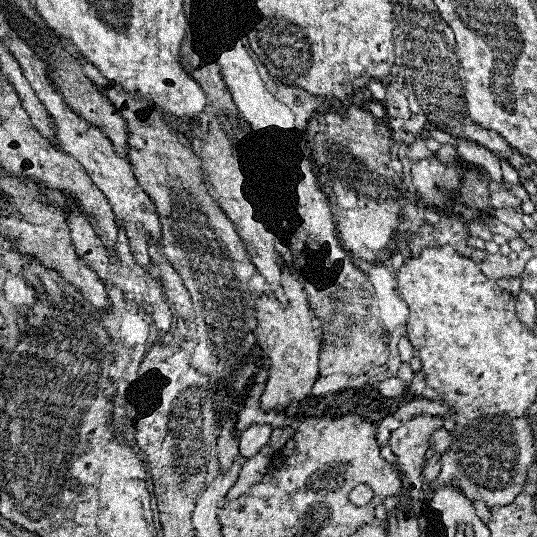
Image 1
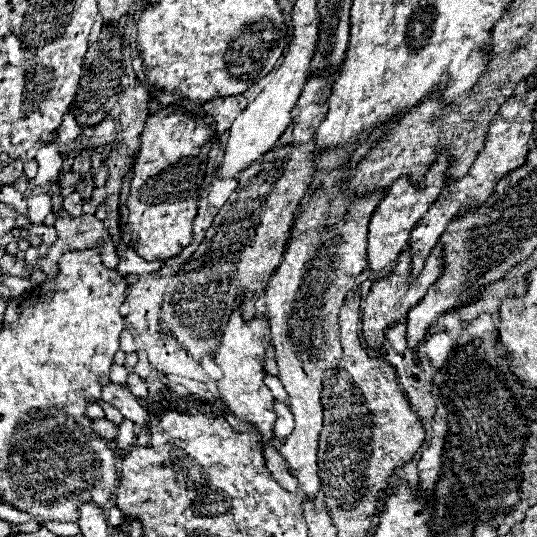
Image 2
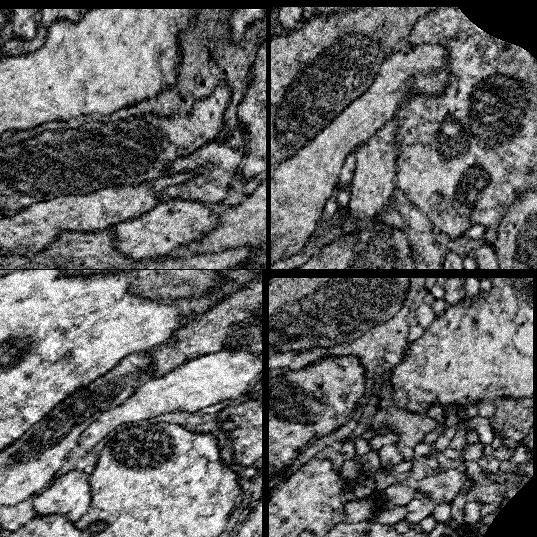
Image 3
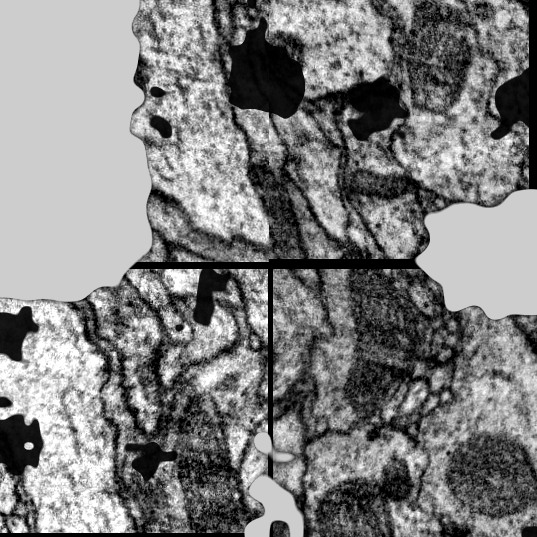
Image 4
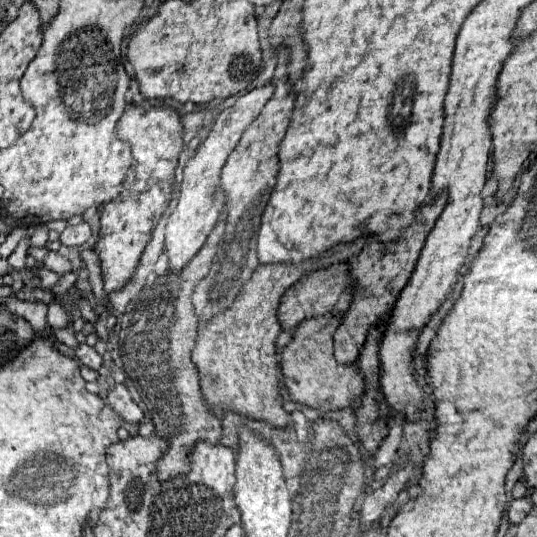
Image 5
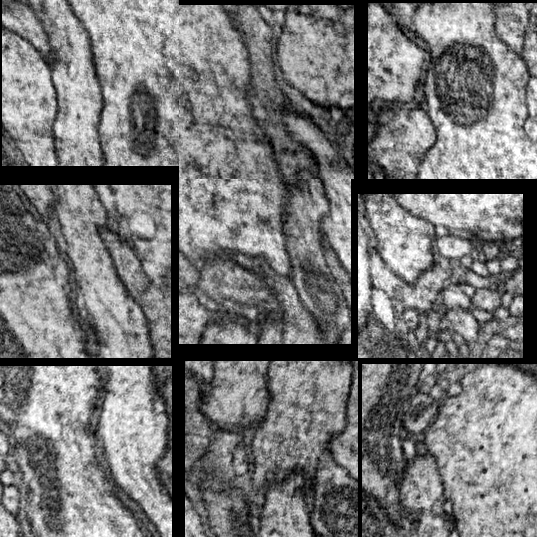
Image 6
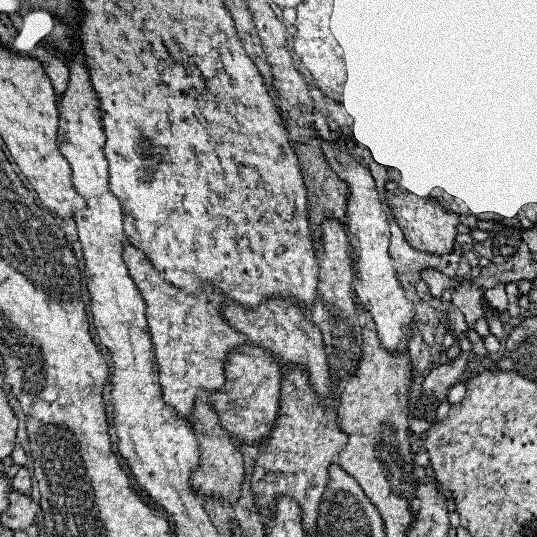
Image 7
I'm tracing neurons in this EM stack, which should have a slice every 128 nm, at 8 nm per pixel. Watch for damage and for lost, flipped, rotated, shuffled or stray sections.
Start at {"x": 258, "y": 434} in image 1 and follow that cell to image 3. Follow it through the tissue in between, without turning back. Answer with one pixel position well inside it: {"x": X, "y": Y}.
{"x": 345, "y": 177}

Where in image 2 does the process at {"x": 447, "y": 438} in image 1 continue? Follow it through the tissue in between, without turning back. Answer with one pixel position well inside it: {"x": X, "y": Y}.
{"x": 105, "y": 428}

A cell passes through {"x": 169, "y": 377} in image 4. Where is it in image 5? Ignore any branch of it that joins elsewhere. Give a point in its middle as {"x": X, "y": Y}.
{"x": 312, "y": 377}

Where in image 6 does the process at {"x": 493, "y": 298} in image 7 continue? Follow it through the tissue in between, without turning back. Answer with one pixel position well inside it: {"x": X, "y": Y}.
{"x": 484, "y": 299}

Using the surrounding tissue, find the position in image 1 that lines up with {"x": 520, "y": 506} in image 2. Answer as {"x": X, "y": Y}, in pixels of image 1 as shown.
{"x": 16, "y": 506}

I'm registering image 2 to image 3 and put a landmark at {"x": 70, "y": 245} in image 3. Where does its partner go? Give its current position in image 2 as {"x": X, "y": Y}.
{"x": 441, "y": 171}

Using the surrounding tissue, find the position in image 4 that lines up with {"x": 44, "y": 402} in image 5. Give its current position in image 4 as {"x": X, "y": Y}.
{"x": 496, "y": 402}

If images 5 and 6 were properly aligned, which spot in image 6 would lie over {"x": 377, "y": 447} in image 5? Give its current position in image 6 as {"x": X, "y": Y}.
{"x": 151, "y": 455}

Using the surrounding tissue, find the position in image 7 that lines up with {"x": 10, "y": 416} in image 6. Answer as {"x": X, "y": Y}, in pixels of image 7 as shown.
{"x": 18, "y": 408}

